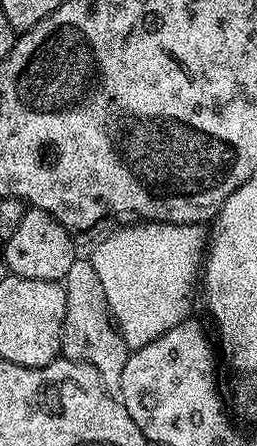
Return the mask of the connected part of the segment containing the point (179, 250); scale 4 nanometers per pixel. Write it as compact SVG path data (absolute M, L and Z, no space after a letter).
M139 222L132 226L124 226L115 229L115 234L110 234L92 253L92 261L96 268L96 276L100 276L100 284L104 288L104 296L108 300L108 308L110 316L115 326L118 328L118 333L122 335L127 347L131 351L144 348L144 344L152 344L152 340L156 340L160 336L164 336L164 332L168 332L172 328L176 328L182 322L187 321L190 310L190 289L195 289L196 277L200 272L200 261L204 256L204 230L201 225L195 224L185 226L184 224L172 224L171 222Z

